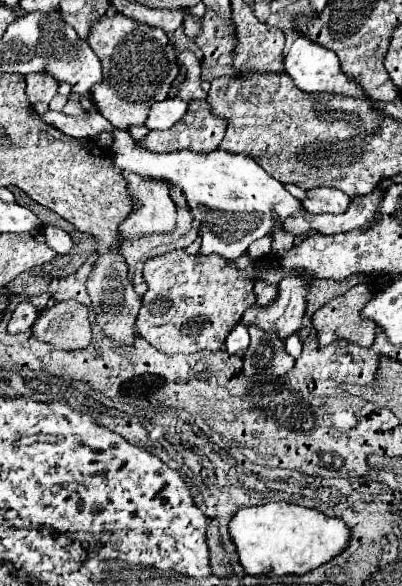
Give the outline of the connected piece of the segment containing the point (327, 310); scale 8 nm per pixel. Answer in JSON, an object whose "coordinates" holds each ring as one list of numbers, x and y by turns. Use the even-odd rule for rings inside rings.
{"coordinates":[[358,284,346,294,330,300,312,316,312,326,320,342,350,340,358,346,370,348,374,342,376,326,368,320,360,320,360,310,372,298,368,284]]}

